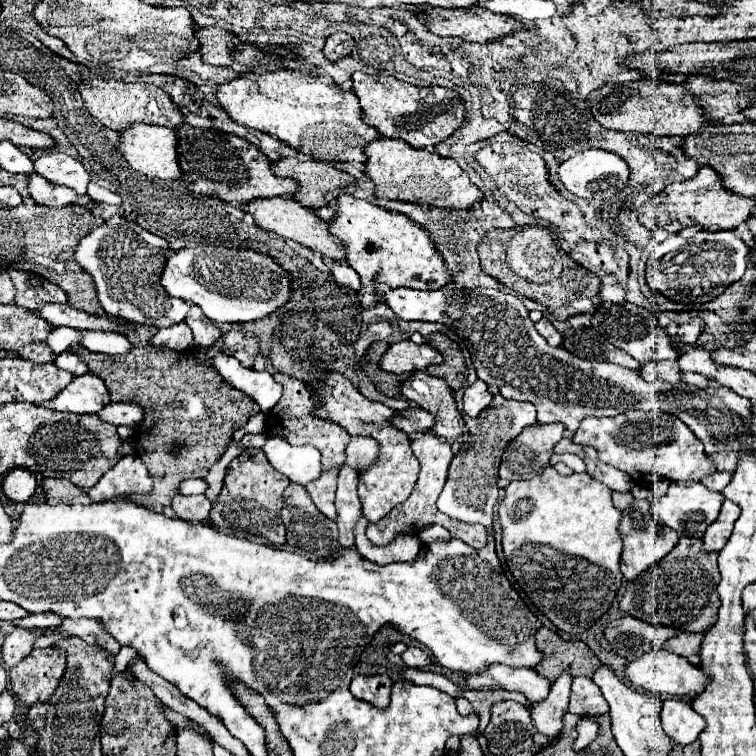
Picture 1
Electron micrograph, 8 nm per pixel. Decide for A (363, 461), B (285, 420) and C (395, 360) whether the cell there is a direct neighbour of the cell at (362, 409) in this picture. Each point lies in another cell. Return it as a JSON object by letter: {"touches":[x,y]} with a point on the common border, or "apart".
{"A":{"touches":[378,448]},"B":{"touches":[326,420]},"C":"apart"}

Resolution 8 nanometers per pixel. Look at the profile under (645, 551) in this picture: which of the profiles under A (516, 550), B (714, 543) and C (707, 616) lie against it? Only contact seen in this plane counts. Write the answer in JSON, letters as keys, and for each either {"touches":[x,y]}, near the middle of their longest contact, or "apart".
{"A":{"touches":[621,545]},"B":"apart","C":{"touches":[658,561]}}

